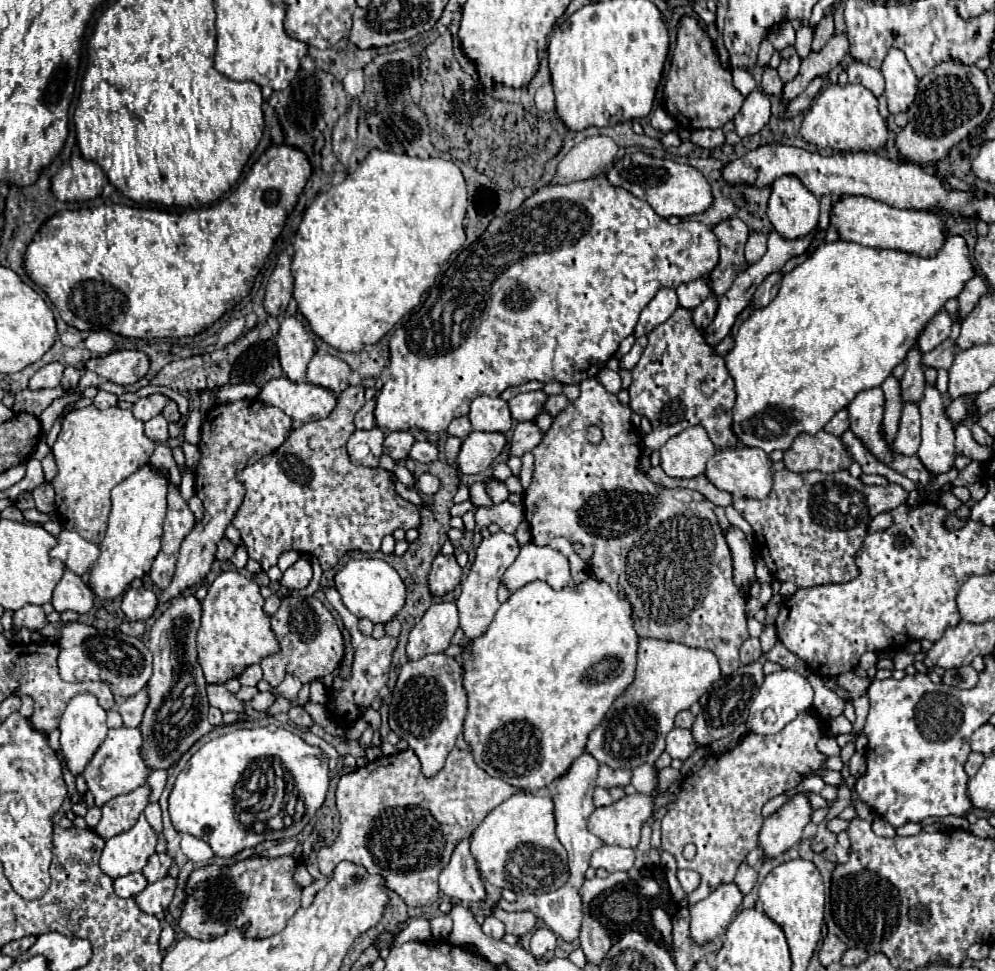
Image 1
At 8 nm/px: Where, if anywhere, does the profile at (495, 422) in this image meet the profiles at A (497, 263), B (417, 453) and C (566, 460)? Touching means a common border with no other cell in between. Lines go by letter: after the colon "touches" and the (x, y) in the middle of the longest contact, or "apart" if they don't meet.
A: touches (480, 396)
B: apart
C: apart

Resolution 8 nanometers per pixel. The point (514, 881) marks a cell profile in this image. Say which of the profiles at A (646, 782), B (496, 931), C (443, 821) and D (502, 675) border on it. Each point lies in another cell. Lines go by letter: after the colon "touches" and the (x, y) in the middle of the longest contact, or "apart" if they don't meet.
A: apart
B: apart
C: touches (494, 808)
D: touches (531, 792)

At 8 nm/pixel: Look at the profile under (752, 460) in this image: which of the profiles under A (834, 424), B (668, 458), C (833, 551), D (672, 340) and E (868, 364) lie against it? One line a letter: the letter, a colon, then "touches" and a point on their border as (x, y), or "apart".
A: apart
B: touches (707, 462)
C: touches (758, 498)
D: touches (728, 447)
E: touches (756, 447)

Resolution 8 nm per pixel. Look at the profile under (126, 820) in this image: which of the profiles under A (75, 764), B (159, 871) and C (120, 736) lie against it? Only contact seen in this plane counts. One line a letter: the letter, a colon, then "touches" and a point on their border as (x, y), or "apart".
A: apart
B: apart
C: touches (124, 794)

